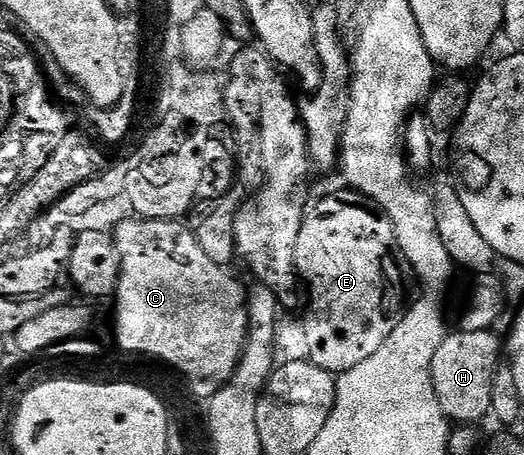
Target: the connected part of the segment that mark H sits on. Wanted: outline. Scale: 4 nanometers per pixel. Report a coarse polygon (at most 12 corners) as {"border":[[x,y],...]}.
{"border":[[495,331],[445,335],[432,385],[444,415],[480,422],[501,363]]}

